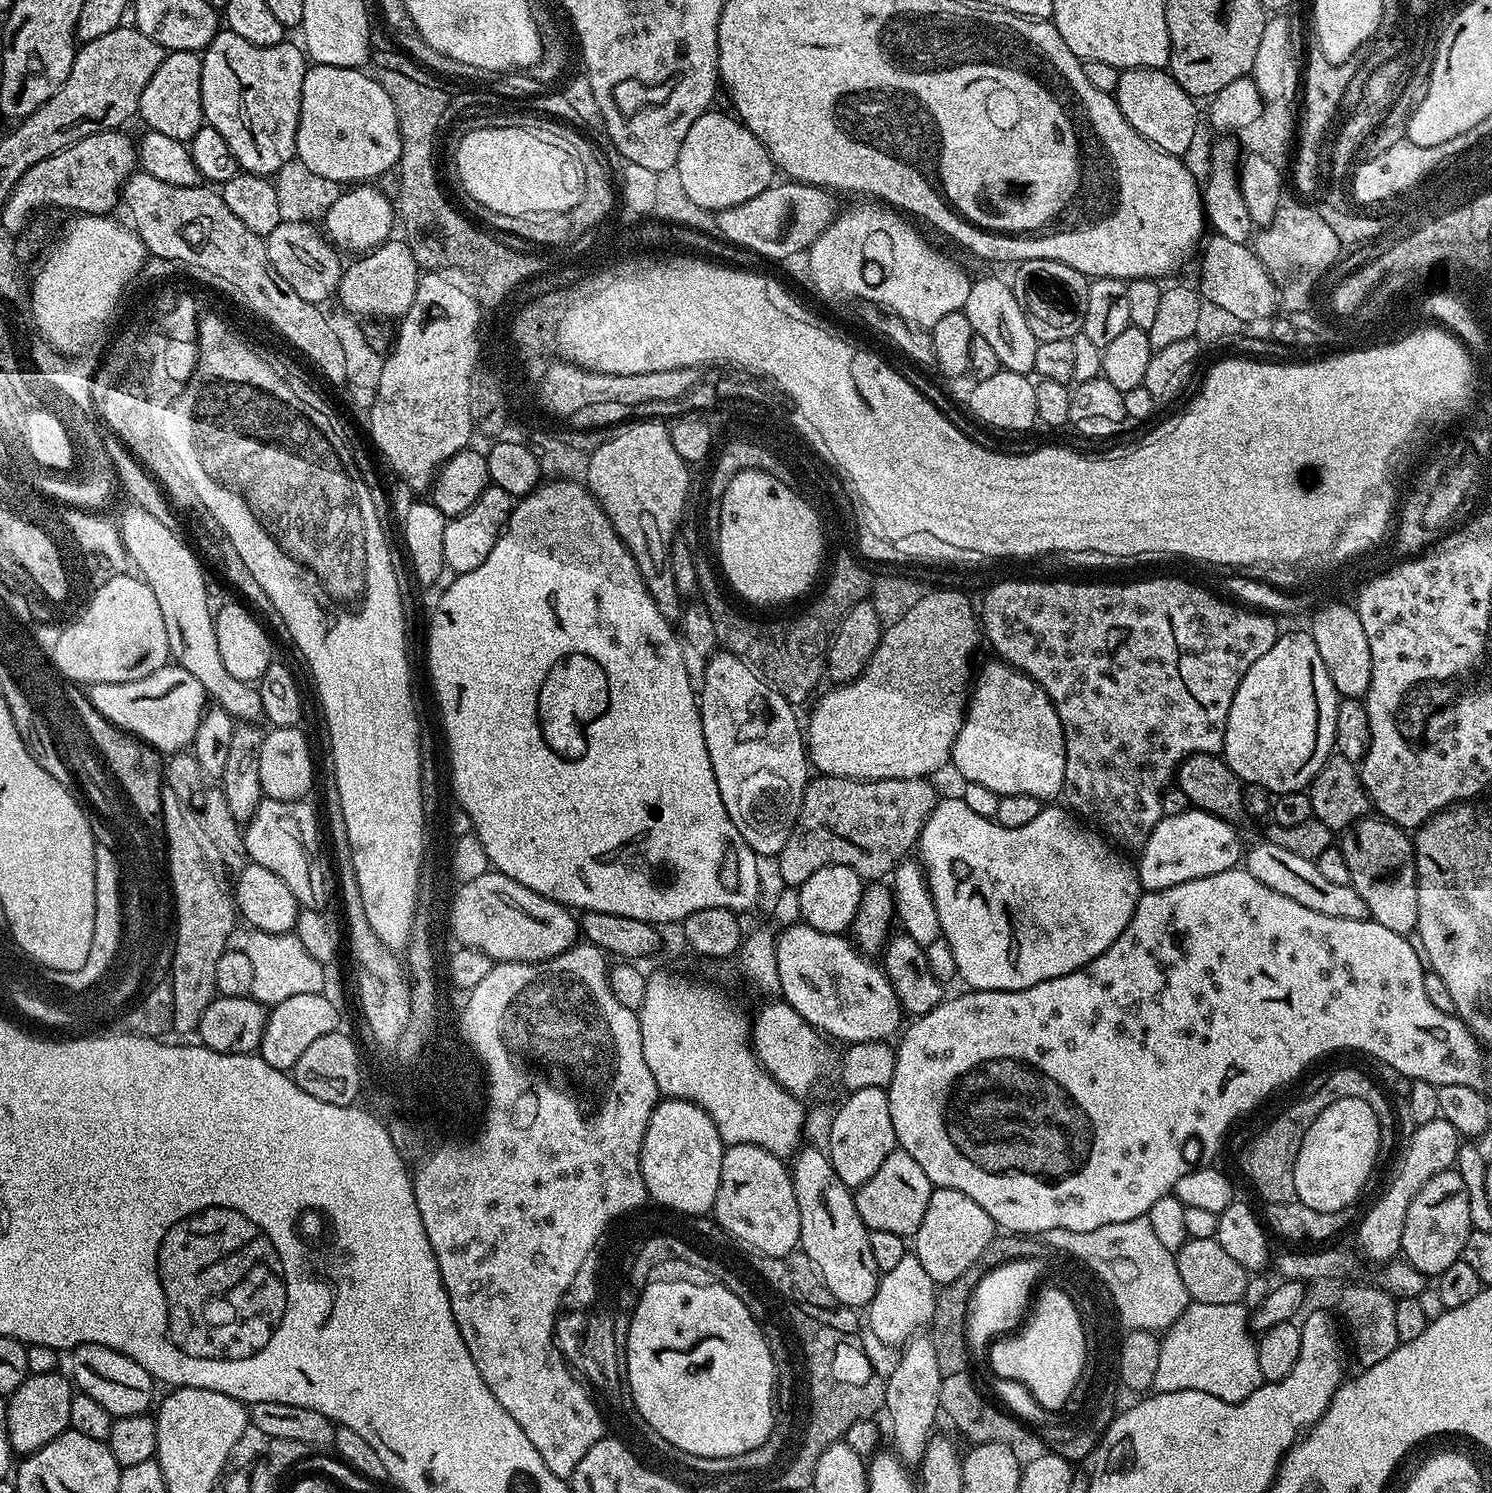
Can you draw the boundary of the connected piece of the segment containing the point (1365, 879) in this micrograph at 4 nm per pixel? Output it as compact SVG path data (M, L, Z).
M1361 818L1351 829L1339 837L1340 853L1346 858L1346 866L1350 870L1351 886L1362 894L1362 902L1366 902L1368 915L1377 920L1386 930L1394 930L1405 934L1411 933L1418 922L1418 886L1416 885L1416 850L1414 840L1405 829L1399 828L1391 820L1383 818Z

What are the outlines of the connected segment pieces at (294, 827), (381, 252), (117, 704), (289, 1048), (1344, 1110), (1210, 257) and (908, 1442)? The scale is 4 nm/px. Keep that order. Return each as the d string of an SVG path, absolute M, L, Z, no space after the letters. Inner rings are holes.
M261 799L254 814L246 821L243 833L249 861L258 866L266 866L266 870L274 870L274 874L278 874L278 878L290 886L290 894L294 894L301 909L324 906L328 895L331 892L333 895L329 869L327 872L316 865L316 859L320 856L316 847L320 844L320 836L322 840L322 828L316 825L316 816L308 802Z
M389 238L345 267L340 274L339 307L356 318L362 316L393 316L399 318L410 310L416 287L422 275L410 246L403 239Z
M176 662L164 664L154 670L154 674L146 674L146 678L138 678L134 682L93 684L86 695L104 720L109 720L123 732L139 736L160 754L185 751L195 738L200 718L206 711L206 693L202 682L198 682L189 670L181 668Z
M321 993L297 994L286 1001L271 1005L268 1012L268 1021L262 1034L262 1042L258 1055L280 1072L288 1072L302 1058L304 1053L322 1034L337 1031L340 1016L336 1008L327 1000L327 995Z
M1342 1098L1326 1106L1326 1110L1322 1110L1322 1114L1314 1118L1310 1130L1306 1130L1306 1138L1302 1138L1302 1146L1294 1162L1296 1200L1312 1210L1320 1211L1342 1211L1344 1207L1353 1207L1364 1183L1372 1176L1376 1156L1380 1155L1378 1118L1375 1117L1374 1110L1366 1102L1362 1102L1362 1098Z
M1212 234L1207 237L1202 248L1203 252L1204 261L1200 264L1198 292L1207 303L1220 306L1228 313L1246 321L1277 315L1278 299L1275 282L1248 244L1230 242L1230 238Z
M917 1334L903 1345L900 1361L884 1384L884 1412L890 1418L893 1451L906 1466L919 1465L925 1454L928 1439L932 1435L936 1416L940 1416L940 1382L938 1358L934 1354L932 1337Z

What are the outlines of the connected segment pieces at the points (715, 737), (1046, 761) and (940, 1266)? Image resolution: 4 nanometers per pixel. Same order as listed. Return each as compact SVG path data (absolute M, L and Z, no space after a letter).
M723 650L713 652L708 659L708 665L703 670L702 679L704 679L704 685L699 685L698 688L702 734L706 738L706 750L710 750L710 766L714 770L714 778L718 778L718 794L722 794L726 814L730 814L730 822L734 822L734 826L738 826L738 834L742 834L742 838L746 838L746 842L752 847L757 857L776 858L790 837L790 832L794 830L802 806L803 794L810 781L810 761L806 751L806 736L802 731L801 721L800 724L796 721L797 709L789 704L786 698L782 698L782 694L778 694L770 686L766 686L766 682L762 682L762 678L758 678L758 674L754 674L754 670L750 670L750 666L746 666L746 662L739 660L732 652Z
M992 658L989 664L979 665L978 671L974 676L974 683L970 688L970 699L966 705L966 715L964 724L958 730L958 736L952 747L951 767L956 767L956 772L961 776L961 781L967 783L977 783L986 786L987 789L997 793L999 797L1009 796L1010 794L1030 794L1032 798L1038 798L1042 802L1052 802L1055 796L1059 797L1064 790L1064 775L1066 774L1066 746L1064 745L1064 731L1062 730L1062 722L1058 718L1058 714L1052 705L1052 699L1046 694L1046 690L1042 690L1042 686L1038 686L1038 682L1034 682L1024 672L1019 672L1012 665L1004 663L999 658Z
M933 1187L930 1194L930 1206L926 1206L926 1218L918 1226L914 1237L914 1251L918 1262L926 1269L926 1274L937 1286L954 1282L958 1274L966 1271L977 1258L990 1246L993 1236L997 1235L998 1225L992 1221L990 1214L953 1188Z

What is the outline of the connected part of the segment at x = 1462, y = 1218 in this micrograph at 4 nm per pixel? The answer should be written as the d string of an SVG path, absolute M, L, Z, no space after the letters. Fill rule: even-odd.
M1439 1172L1420 1190L1414 1194L1414 1202L1410 1202L1410 1210L1406 1210L1406 1226L1402 1226L1402 1238L1400 1239L1400 1252L1403 1259L1411 1264L1426 1278L1438 1278L1455 1260L1464 1255L1466 1238L1473 1232L1470 1222L1470 1198L1466 1194L1466 1182L1455 1172Z

